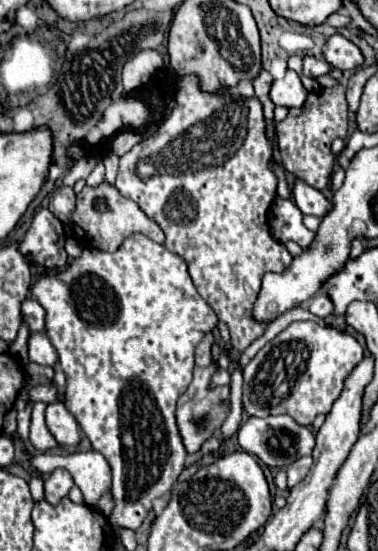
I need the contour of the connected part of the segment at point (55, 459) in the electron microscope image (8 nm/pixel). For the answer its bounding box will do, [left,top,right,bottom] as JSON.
[31,450,111,508]

